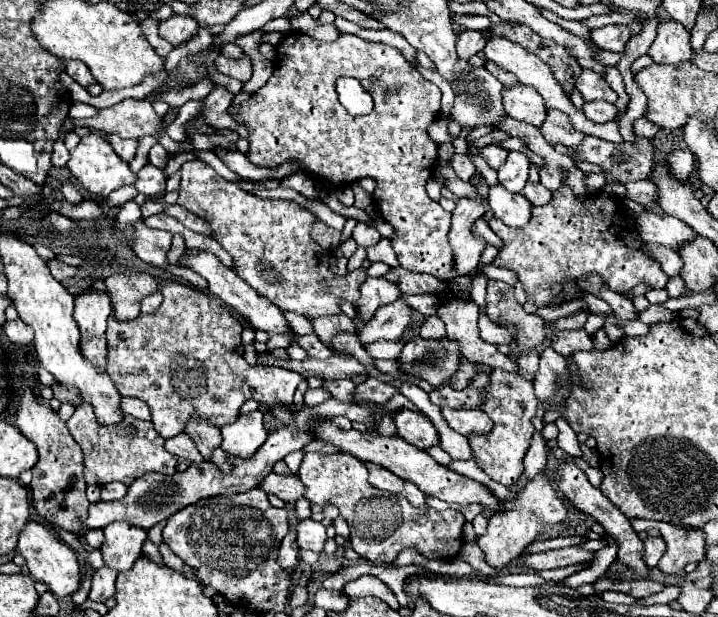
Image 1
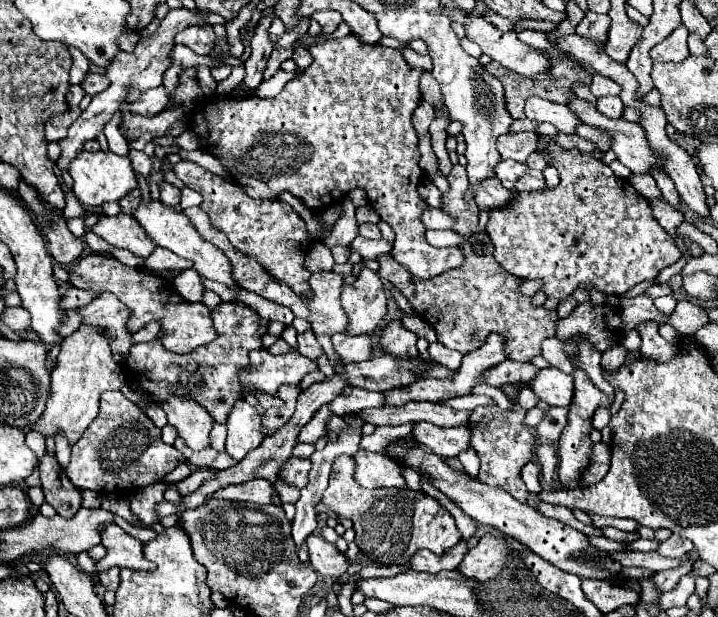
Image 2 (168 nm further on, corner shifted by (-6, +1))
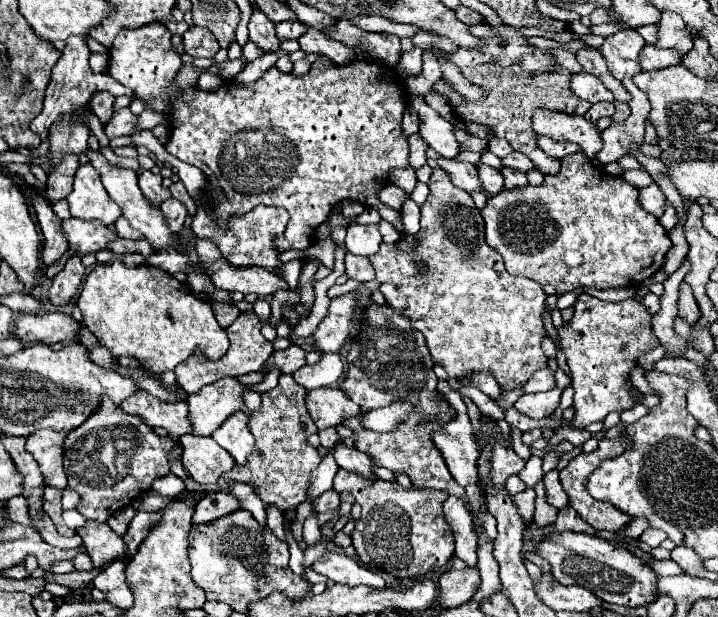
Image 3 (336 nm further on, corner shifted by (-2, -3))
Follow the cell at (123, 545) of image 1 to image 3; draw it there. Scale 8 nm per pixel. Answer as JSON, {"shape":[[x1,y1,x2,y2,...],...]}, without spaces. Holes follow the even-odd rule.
{"shape":[[87,522,83,528,77,528,77,534,83,538,87,554,91,556,93,566,99,570,113,560,129,560,125,554,127,546,119,534,115,534,107,524]]}

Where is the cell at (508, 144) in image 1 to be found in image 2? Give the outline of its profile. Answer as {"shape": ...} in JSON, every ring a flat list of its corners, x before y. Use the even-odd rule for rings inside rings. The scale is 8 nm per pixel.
{"shape":[[561,148,553,150,553,164,557,166,559,178,561,178,561,182,559,182,555,188,545,190,545,192,541,192,541,190,539,190,539,192,529,192,529,194,519,194,519,192,517,192,515,198,513,198,507,206,503,206,503,208,493,208,491,214,489,214,487,232,489,232,489,236,491,236,491,240,493,240,493,246,495,246,495,260,497,260,509,274,513,274,513,276,517,276,517,278,527,278,527,280,535,280,535,278,543,280,543,282,545,282,543,292,545,292,549,298,557,298,557,300,565,300,567,296,571,296,573,290,575,290,579,284,593,284,593,286,597,286,597,288,599,288,601,292,605,292,605,294,617,294,617,296,619,296,619,294,627,292,629,288,633,288,633,286,639,284,639,282,653,280,663,268,675,264,675,262,681,258,681,252,679,252,679,248,675,246,675,240,659,226,659,222,657,222,657,220,653,218,653,214,651,214,649,202,647,202,643,196,637,196,637,190,629,184,629,180,615,178,613,170,611,170,607,164,603,164,603,162,595,160,591,154,579,152,579,150,561,150]]}

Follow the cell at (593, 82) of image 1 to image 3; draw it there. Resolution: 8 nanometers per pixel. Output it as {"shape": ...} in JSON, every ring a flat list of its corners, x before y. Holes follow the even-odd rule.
{"shape":[[579,72,579,74,573,76,573,80,571,80,571,90,573,90,575,96,579,96,579,98,583,98,583,100,589,100,591,104,601,102,601,100,613,102,613,92,607,90,597,76,587,74,587,72]]}

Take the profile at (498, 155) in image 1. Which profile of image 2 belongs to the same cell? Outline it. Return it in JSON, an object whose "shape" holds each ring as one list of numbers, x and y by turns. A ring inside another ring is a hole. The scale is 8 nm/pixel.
{"shape":[[507,132,497,138,497,150,501,158,511,158,517,162,525,162,529,154,535,152,537,134,533,132]]}

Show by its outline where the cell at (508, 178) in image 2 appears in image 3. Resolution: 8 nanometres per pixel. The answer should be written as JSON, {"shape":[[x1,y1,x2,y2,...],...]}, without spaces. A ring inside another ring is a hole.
{"shape":[[481,164,481,166,479,166,479,178,481,178,485,190,487,190,491,196,493,196,493,194,499,194,499,192,503,190,503,174,501,174,501,170]]}

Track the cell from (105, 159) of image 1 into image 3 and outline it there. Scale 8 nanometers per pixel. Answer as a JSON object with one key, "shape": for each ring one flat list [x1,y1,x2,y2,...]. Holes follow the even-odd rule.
{"shape":[[89,162,79,166,73,190,67,200,71,216,75,218,97,218,109,226,121,216,121,208,117,208,117,204,109,200,109,194,101,184,99,172,91,168]]}

